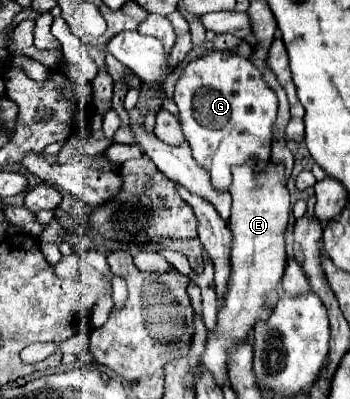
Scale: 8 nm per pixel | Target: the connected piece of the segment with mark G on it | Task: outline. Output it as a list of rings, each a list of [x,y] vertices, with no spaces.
[[[230,52],[204,54],[200,60],[184,68],[176,84],[176,90],[174,90],[174,102],[180,110],[182,132],[184,132],[186,142],[192,148],[194,160],[212,176],[214,188],[228,190],[232,184],[232,166],[244,164],[248,158],[258,160],[258,166],[264,168],[264,164],[270,158],[272,126],[274,126],[276,112],[278,112],[278,100],[250,60],[230,54]]]

